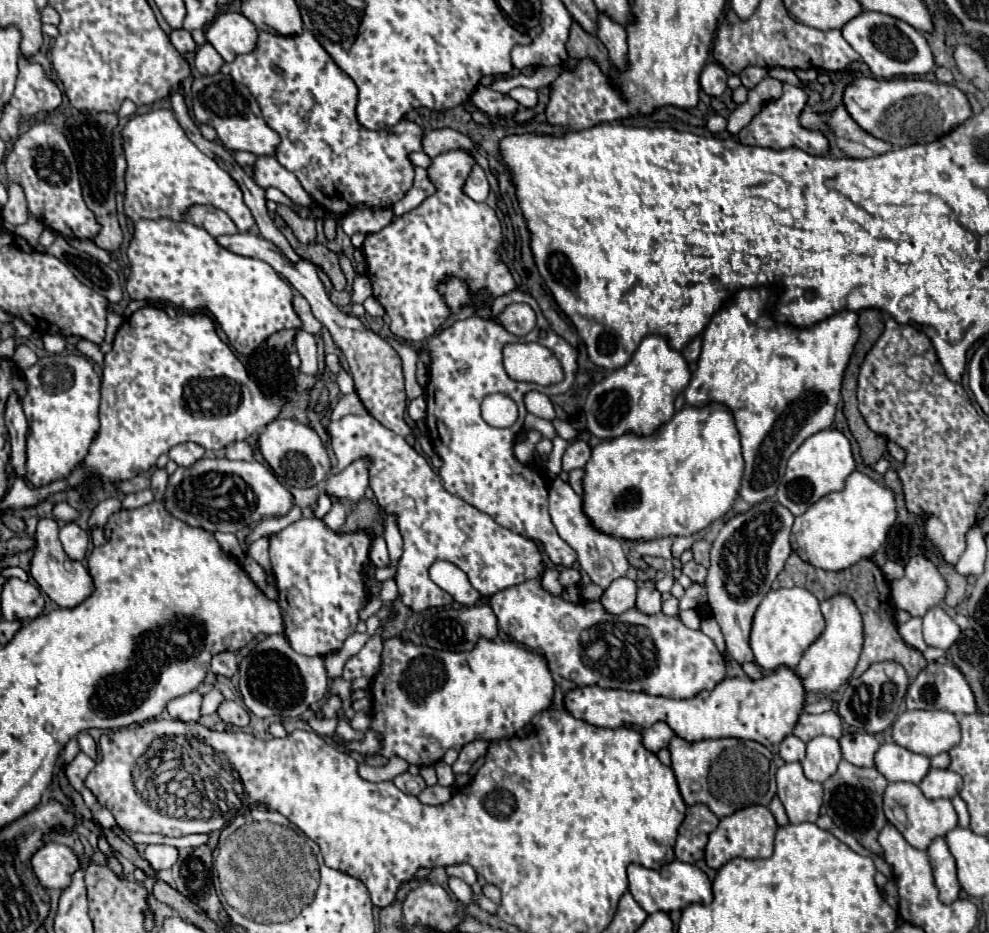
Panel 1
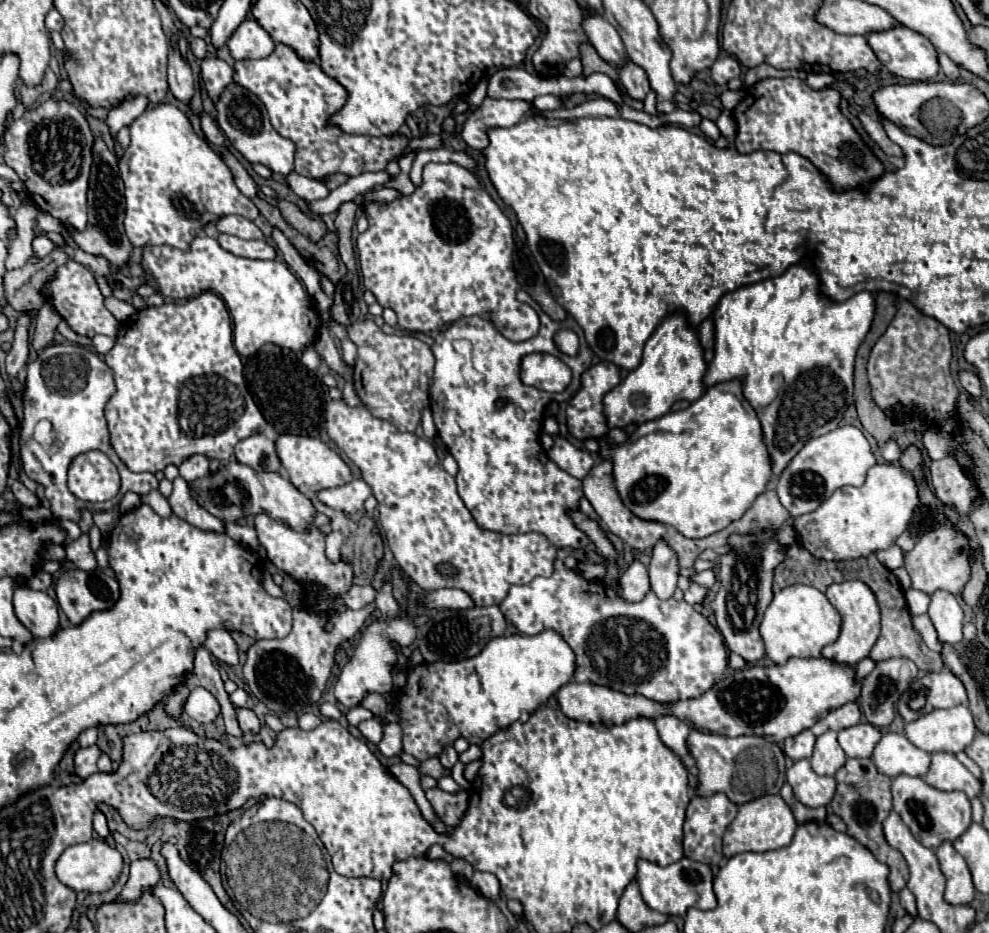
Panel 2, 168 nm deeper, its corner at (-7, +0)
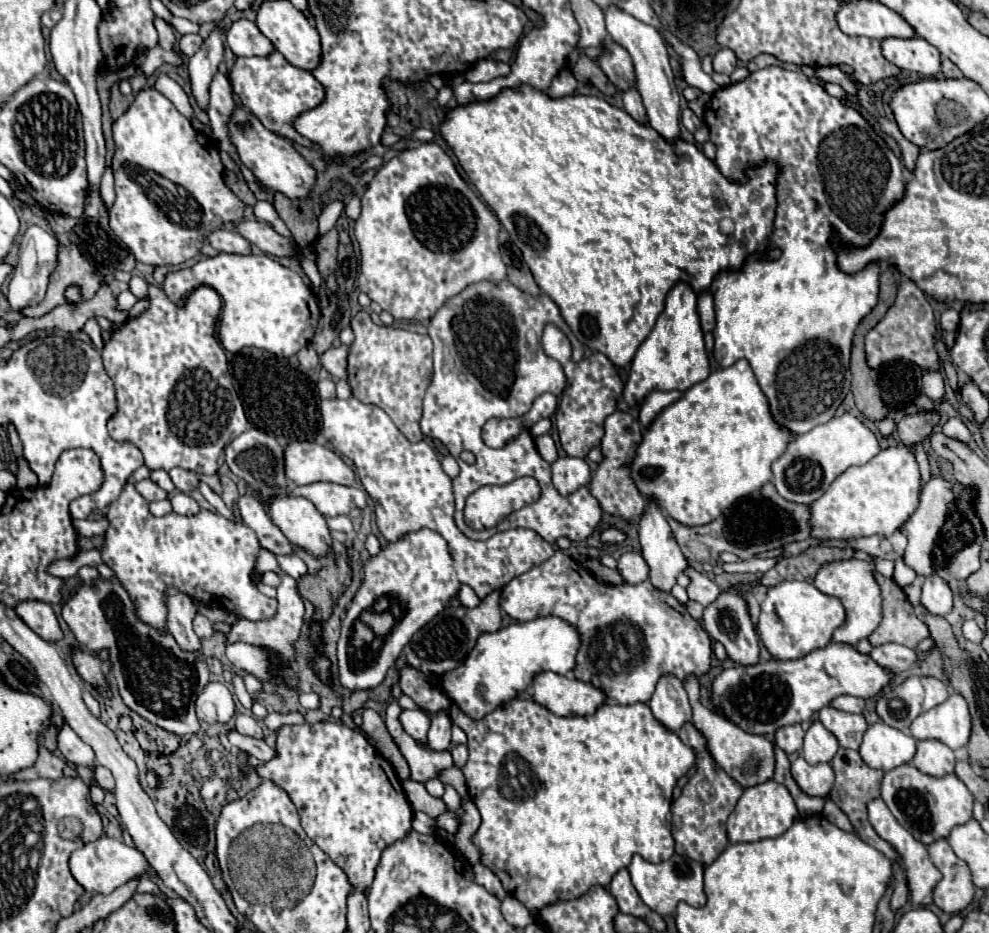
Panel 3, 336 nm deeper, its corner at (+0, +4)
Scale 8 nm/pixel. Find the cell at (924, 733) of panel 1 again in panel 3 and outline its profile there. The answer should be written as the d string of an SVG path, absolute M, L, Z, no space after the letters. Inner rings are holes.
M953 692L943 704L917 716L909 732L915 740L939 740L951 750L965 746L971 734L971 716L965 698Z

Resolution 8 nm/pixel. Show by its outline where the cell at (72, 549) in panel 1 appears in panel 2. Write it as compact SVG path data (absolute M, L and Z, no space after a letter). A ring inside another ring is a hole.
M82 534L78 540L74 540L66 546L66 558L84 572L92 572L96 568L96 558L90 550L88 534Z

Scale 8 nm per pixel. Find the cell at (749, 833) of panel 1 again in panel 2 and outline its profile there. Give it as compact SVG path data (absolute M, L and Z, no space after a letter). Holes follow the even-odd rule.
M780 794L760 796L756 800L750 800L738 806L738 814L724 834L724 854L726 858L730 858L740 852L766 852L766 850L784 848L792 842L796 828L798 828L798 822L790 806L782 800Z

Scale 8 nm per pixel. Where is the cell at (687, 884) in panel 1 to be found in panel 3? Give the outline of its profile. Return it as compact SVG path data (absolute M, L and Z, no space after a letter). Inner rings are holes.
M673 854L669 860L651 864L643 860L641 856L633 856L633 862L629 864L629 874L633 880L635 890L639 892L641 900L657 914L667 916L673 914L679 902L687 902L691 906L703 906L707 902L705 890L703 890L703 866L695 860L687 860L685 856Z

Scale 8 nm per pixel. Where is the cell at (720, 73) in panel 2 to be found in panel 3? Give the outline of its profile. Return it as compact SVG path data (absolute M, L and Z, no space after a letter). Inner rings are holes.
M721 48L715 56L713 56L713 70L721 72L721 74L731 74L737 66L737 58L735 52L731 52L729 48Z

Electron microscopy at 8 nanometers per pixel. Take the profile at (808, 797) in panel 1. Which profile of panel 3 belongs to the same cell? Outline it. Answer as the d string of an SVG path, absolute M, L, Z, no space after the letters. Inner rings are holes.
M799 756L795 762L791 762L791 774L807 796L829 796L833 786L833 770L829 764L811 766L803 756Z

